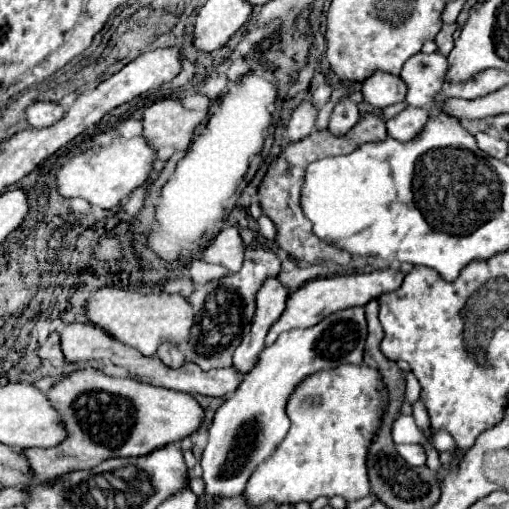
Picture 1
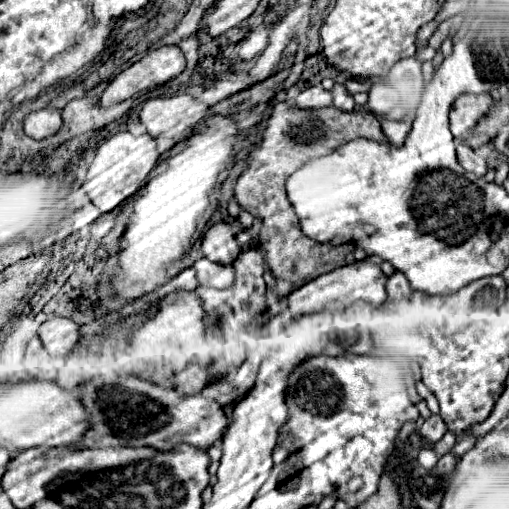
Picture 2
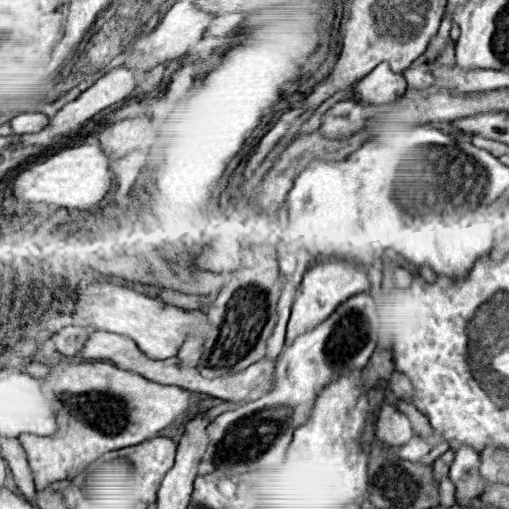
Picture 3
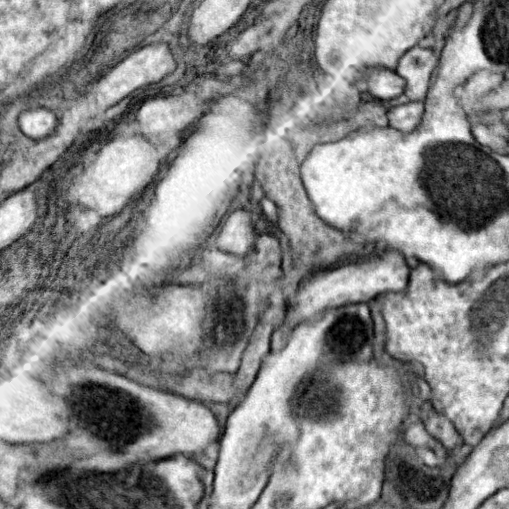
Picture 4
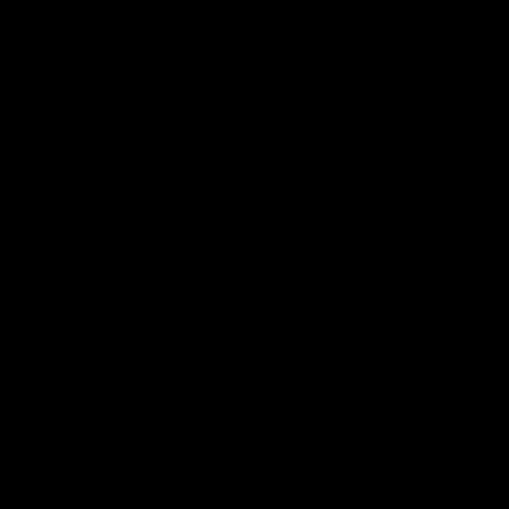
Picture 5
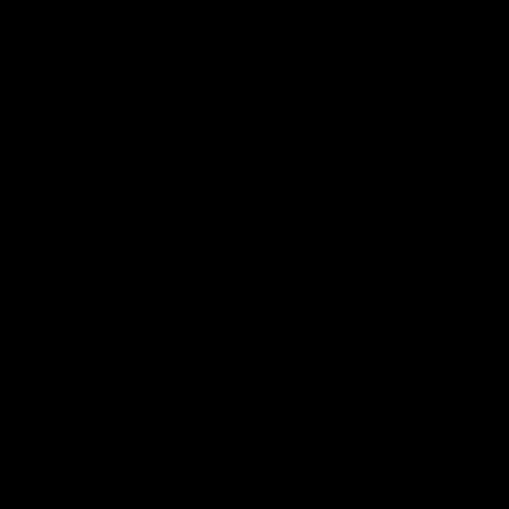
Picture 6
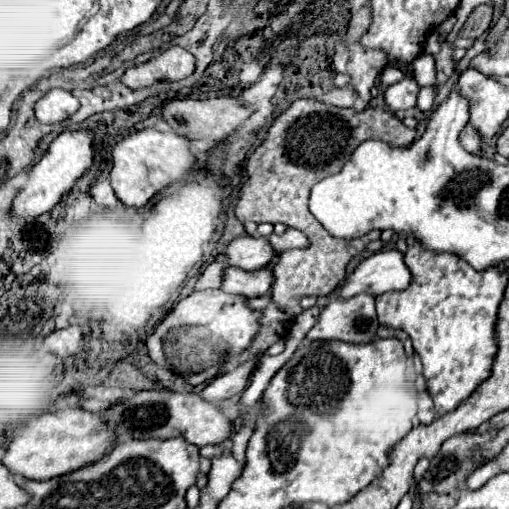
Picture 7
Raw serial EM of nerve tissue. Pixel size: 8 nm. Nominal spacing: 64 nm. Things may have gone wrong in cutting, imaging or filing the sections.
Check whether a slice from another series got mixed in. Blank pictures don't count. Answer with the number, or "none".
none

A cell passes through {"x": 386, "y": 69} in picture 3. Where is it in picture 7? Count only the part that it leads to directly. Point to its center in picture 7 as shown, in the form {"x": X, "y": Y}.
{"x": 403, "y": 95}

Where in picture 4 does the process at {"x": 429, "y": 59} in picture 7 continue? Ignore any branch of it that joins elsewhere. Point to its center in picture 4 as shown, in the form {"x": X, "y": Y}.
{"x": 415, "y": 69}

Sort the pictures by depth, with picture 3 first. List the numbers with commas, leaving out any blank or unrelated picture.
3, 1, 4, 2, 7

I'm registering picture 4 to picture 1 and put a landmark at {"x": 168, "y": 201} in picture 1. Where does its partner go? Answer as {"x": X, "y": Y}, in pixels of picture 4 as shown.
{"x": 162, "y": 204}

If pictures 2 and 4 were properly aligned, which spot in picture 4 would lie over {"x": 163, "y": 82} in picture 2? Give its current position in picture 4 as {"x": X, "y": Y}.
{"x": 158, "y": 79}

